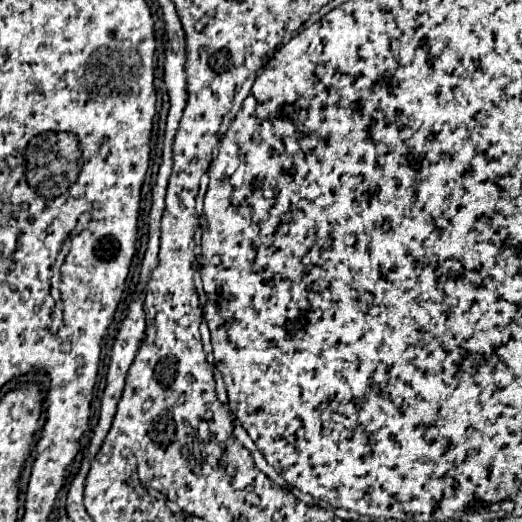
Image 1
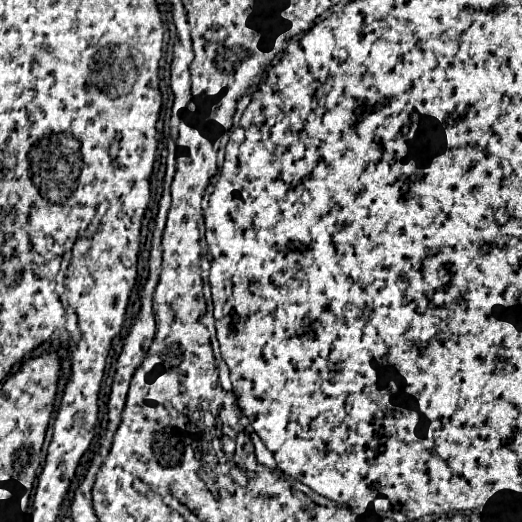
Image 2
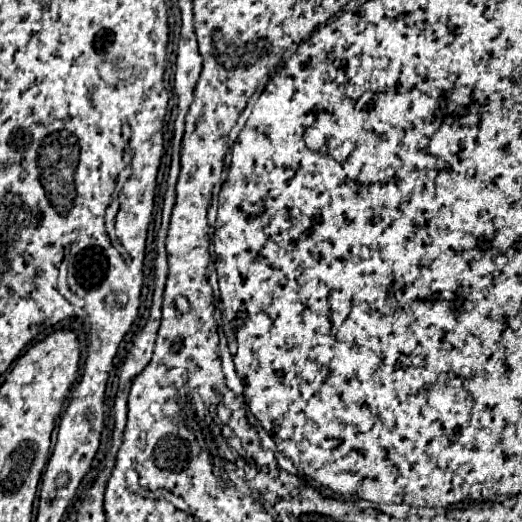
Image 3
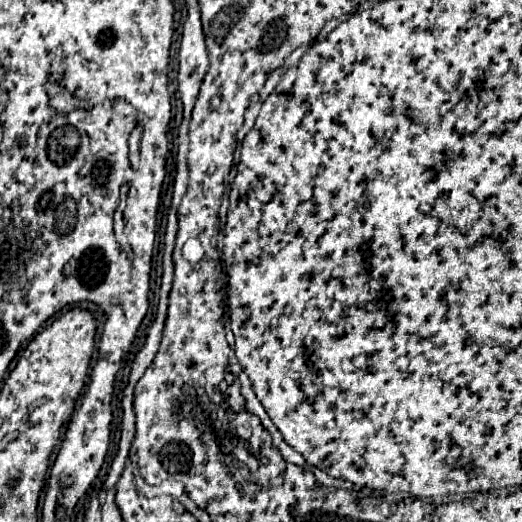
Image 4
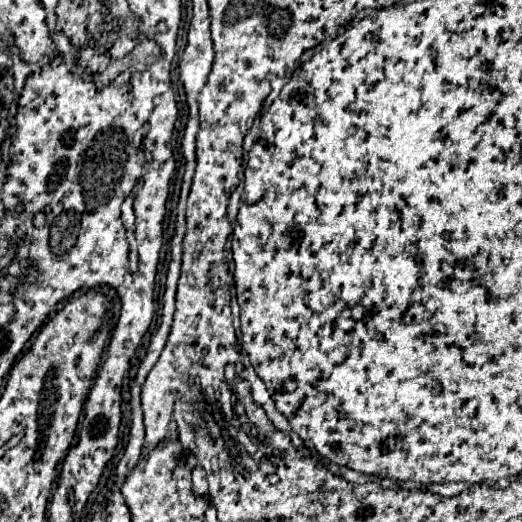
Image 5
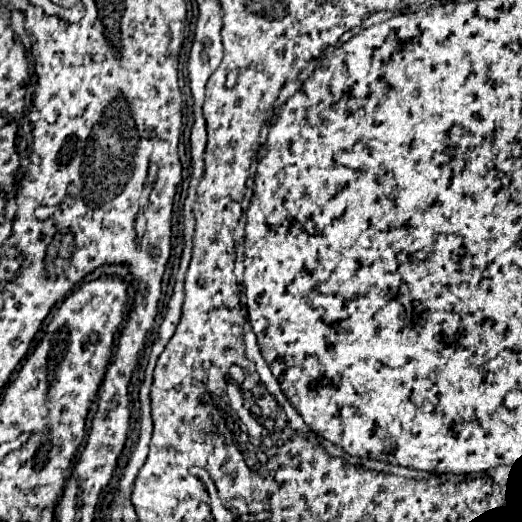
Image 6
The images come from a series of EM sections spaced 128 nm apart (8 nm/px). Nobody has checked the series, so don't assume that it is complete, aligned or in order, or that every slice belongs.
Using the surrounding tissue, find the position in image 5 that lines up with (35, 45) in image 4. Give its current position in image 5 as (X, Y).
(35, 45)

